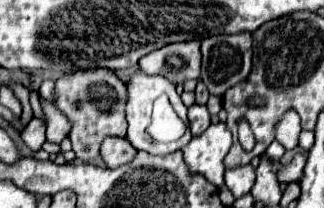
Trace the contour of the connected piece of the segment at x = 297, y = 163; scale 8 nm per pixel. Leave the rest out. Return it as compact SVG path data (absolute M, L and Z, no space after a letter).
M296 153L290 165L286 165L286 167L280 167L278 181L280 181L280 183L298 181L298 179L302 177L302 169L304 169L304 165L306 165L306 155L302 155L302 153Z

